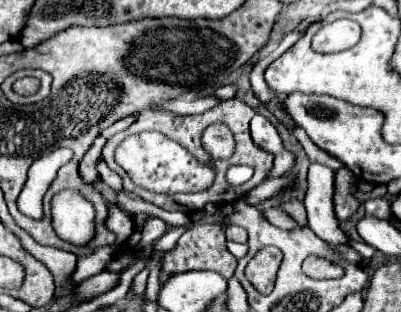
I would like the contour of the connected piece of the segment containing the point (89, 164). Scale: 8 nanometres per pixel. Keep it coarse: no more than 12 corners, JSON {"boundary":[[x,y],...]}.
{"boundary":[[86,153],[78,168],[81,178],[94,182],[100,178],[96,164],[102,155]]}

